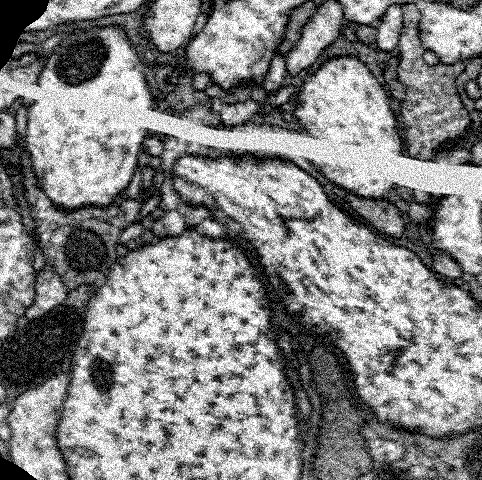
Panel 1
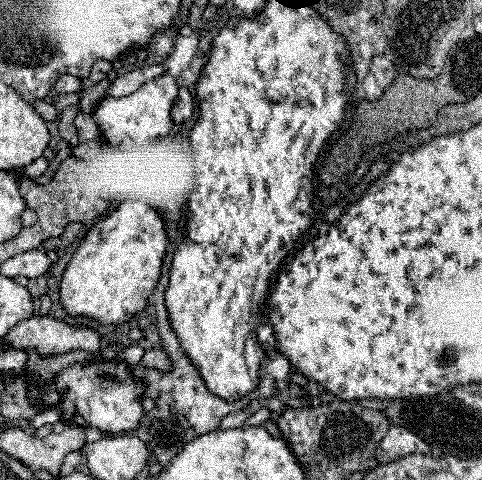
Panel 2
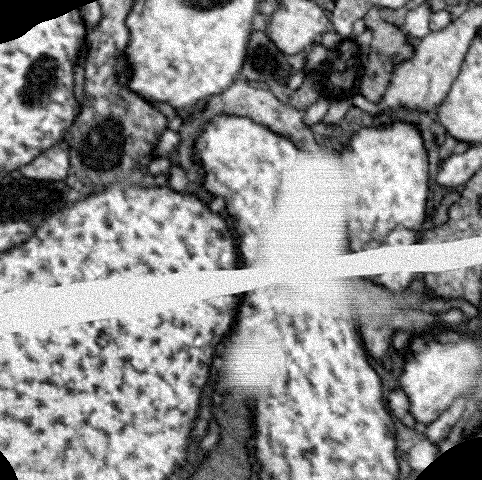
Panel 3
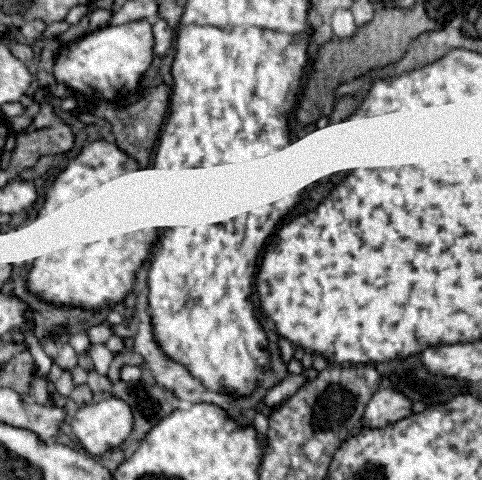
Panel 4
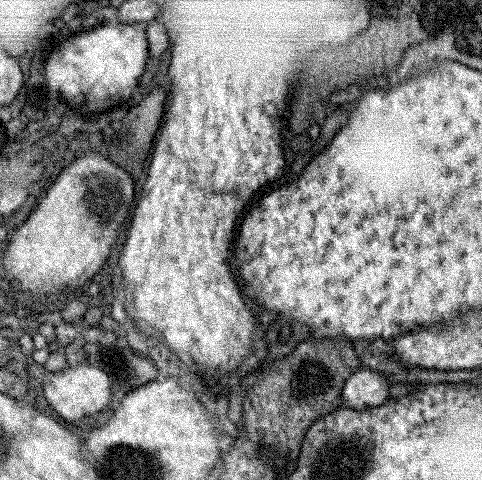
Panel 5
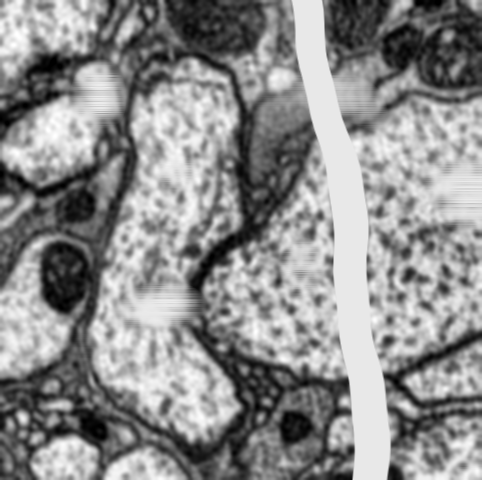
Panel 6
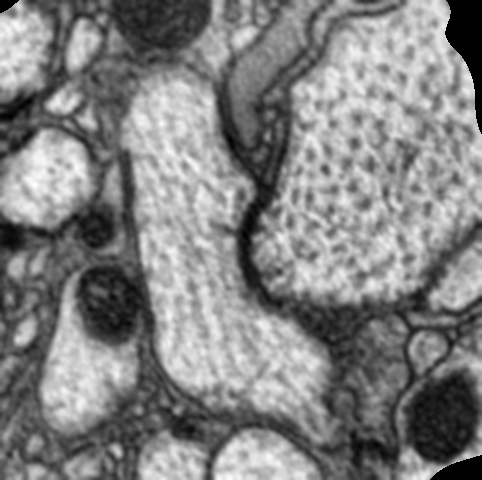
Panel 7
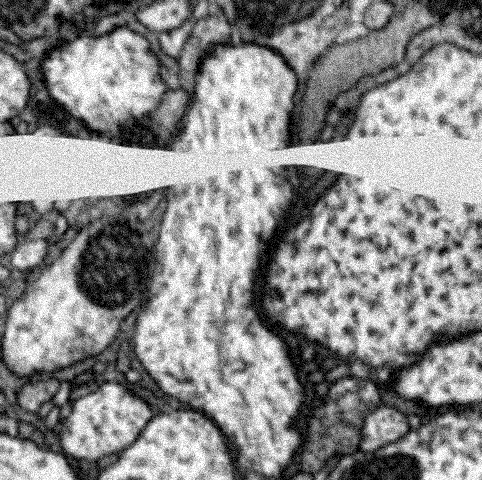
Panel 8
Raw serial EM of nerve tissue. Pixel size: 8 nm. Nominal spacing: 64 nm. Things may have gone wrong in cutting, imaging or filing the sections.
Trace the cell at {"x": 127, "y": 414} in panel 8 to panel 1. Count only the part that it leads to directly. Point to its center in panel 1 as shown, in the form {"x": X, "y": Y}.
{"x": 170, "y": 20}

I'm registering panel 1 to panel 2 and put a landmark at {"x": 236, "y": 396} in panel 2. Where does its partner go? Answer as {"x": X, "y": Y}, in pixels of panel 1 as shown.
{"x": 170, "y": 171}

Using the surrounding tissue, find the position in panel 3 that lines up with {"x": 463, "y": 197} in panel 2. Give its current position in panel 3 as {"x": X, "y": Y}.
{"x": 108, "y": 442}

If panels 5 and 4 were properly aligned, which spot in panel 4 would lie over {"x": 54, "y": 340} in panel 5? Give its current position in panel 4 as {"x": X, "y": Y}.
{"x": 75, "y": 367}

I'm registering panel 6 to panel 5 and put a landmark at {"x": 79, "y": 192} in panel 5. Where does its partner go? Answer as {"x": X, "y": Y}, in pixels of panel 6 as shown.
{"x": 42, "y": 266}

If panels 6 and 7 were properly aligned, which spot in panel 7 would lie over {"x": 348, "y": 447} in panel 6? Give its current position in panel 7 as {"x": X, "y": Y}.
{"x": 435, "y": 360}

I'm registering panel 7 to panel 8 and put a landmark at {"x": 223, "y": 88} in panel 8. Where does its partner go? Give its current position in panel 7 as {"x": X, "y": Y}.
{"x": 152, "y": 134}

